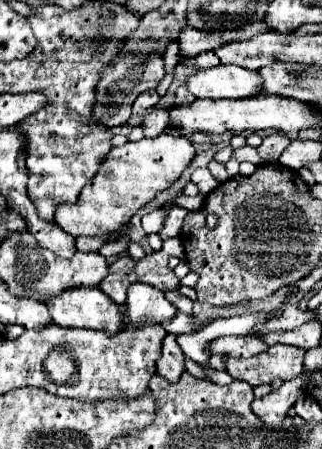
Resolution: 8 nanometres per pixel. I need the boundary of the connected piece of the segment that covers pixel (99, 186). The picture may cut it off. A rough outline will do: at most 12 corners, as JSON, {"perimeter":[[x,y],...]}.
{"perimeter":[[188,137],[112,147],[76,203],[70,235],[108,235],[194,159]]}

